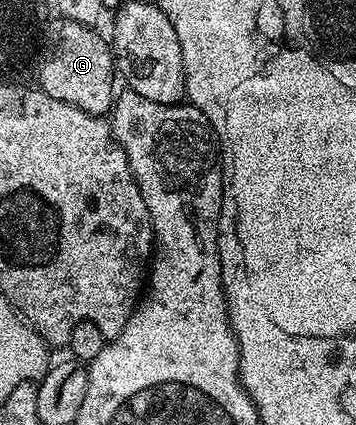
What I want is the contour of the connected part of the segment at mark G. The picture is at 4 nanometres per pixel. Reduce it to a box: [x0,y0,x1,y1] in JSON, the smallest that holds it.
[37,19,117,117]

